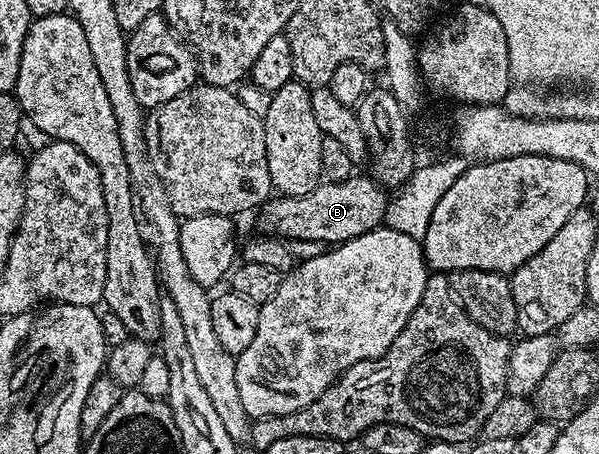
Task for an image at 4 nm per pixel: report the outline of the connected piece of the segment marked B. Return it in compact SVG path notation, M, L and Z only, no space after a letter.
M354 176L345 182L322 181L311 192L298 198L270 197L260 207L262 231L272 232L282 240L321 240L328 244L340 244L355 240L369 230L376 230L384 223L385 209L390 199L386 187L373 181L372 177Z

